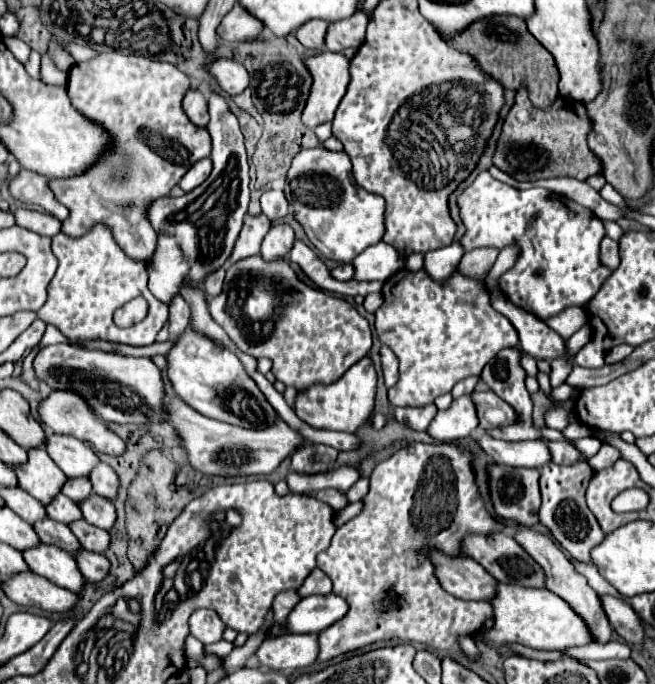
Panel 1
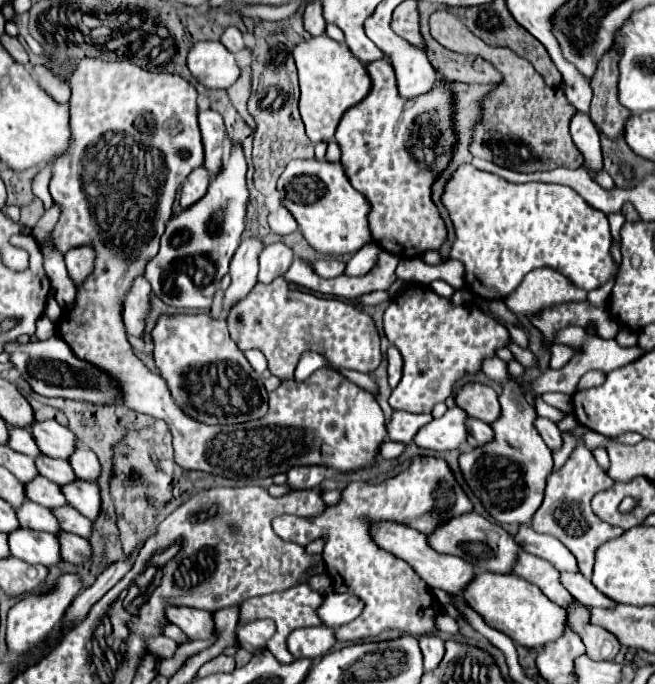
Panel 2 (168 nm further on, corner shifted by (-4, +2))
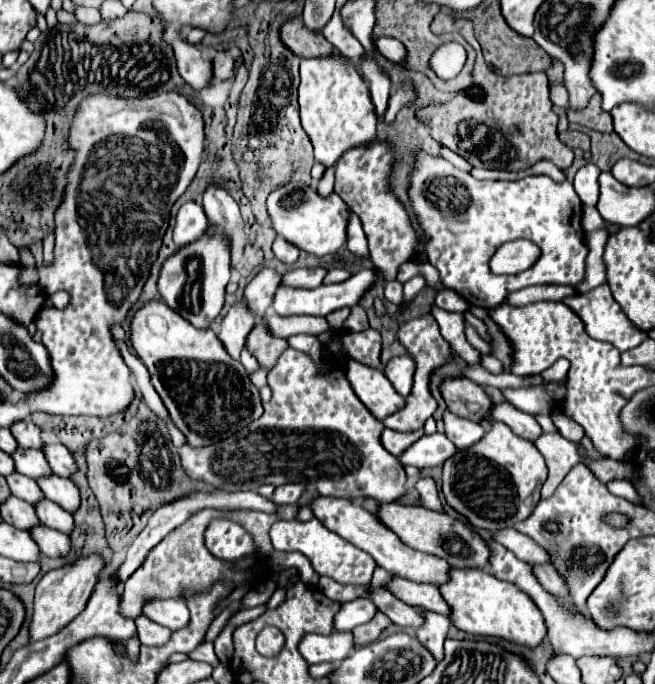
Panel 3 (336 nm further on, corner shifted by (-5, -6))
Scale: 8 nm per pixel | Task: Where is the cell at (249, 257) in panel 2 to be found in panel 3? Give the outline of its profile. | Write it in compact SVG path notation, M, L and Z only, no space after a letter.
M239 299L239 303L231 305L229 313L223 317L217 337L223 341L223 345L231 353L231 357L239 359L239 353L245 347L245 337L251 331L251 325L255 325L255 319L257 319L255 313L251 313L251 309L247 307L247 303L243 299Z

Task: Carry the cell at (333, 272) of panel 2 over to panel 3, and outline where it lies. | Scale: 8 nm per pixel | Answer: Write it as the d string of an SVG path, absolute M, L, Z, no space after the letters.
M317 267L317 269L295 269L295 271L283 275L283 285L315 289L315 287L319 287L323 283L325 275L327 275L327 269L323 269L323 267Z

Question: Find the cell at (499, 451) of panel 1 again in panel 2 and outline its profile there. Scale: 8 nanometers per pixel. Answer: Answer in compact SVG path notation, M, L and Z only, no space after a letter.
M468 417L468 419L466 419L466 427L470 429L470 433L468 433L468 443L470 443L470 447L480 447L480 445L492 441L492 437L494 437L492 427L490 427L488 423L480 421L480 419Z

